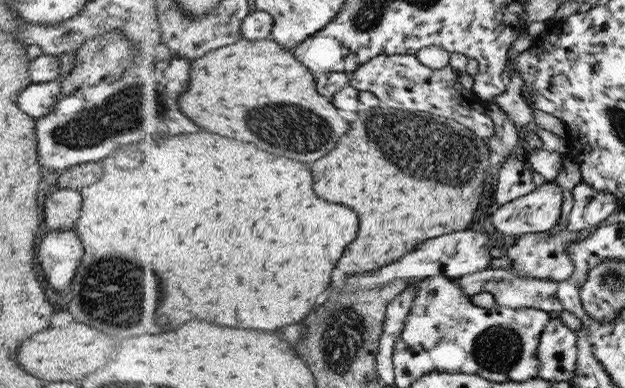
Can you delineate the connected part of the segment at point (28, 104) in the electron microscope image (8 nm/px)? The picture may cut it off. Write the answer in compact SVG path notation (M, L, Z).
M60 78L47 83L31 82L23 88L17 98L17 103L27 115L37 120L49 115L54 110L61 88Z

